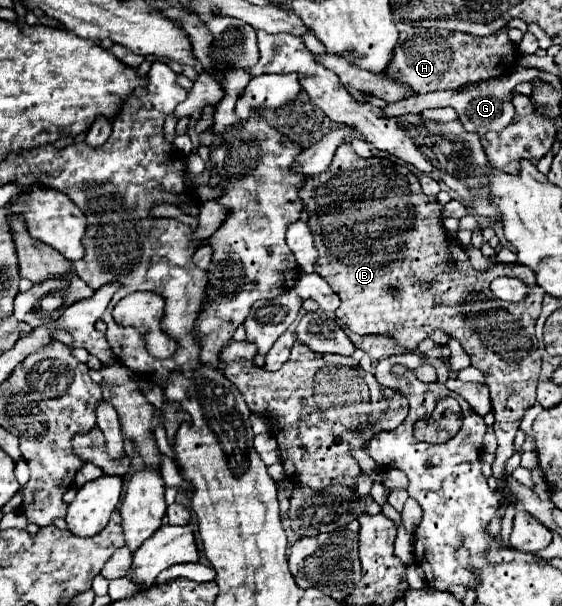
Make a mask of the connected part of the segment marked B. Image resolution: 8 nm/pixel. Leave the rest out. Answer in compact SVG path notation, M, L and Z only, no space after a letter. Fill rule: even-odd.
M342 143L336 149L330 167L320 175L308 177L308 181L300 189L300 197L310 213L310 229L318 233L316 247L320 251L320 259L314 271L322 275L342 299L336 317L358 335L386 335L408 351L414 351L420 341L430 339L432 333L440 329L462 343L466 353L472 357L472 367L484 373L486 385L490 389L492 413L496 417L494 431L498 439L498 451L492 471L494 477L500 481L504 475L504 463L514 453L514 435L520 427L520 421L526 409L536 403L538 367L542 365L542 359L538 353L538 343L534 343L534 325L540 315L544 291L536 285L534 271L520 263L494 263L490 271L474 271L464 247L448 237L442 223L442 205L438 203L438 199L426 197L420 189L418 179L410 179L410 175L408 179L402 177L400 181L398 171L410 169L396 169L396 163L382 157L362 159L352 151L348 143ZM382 179L386 179L386 193L390 193L386 195L386 199L382 199ZM500 275L524 281L528 287L526 299L520 303L508 303L476 289L488 287L488 283ZM424 283L428 283L430 287L424 289Z

